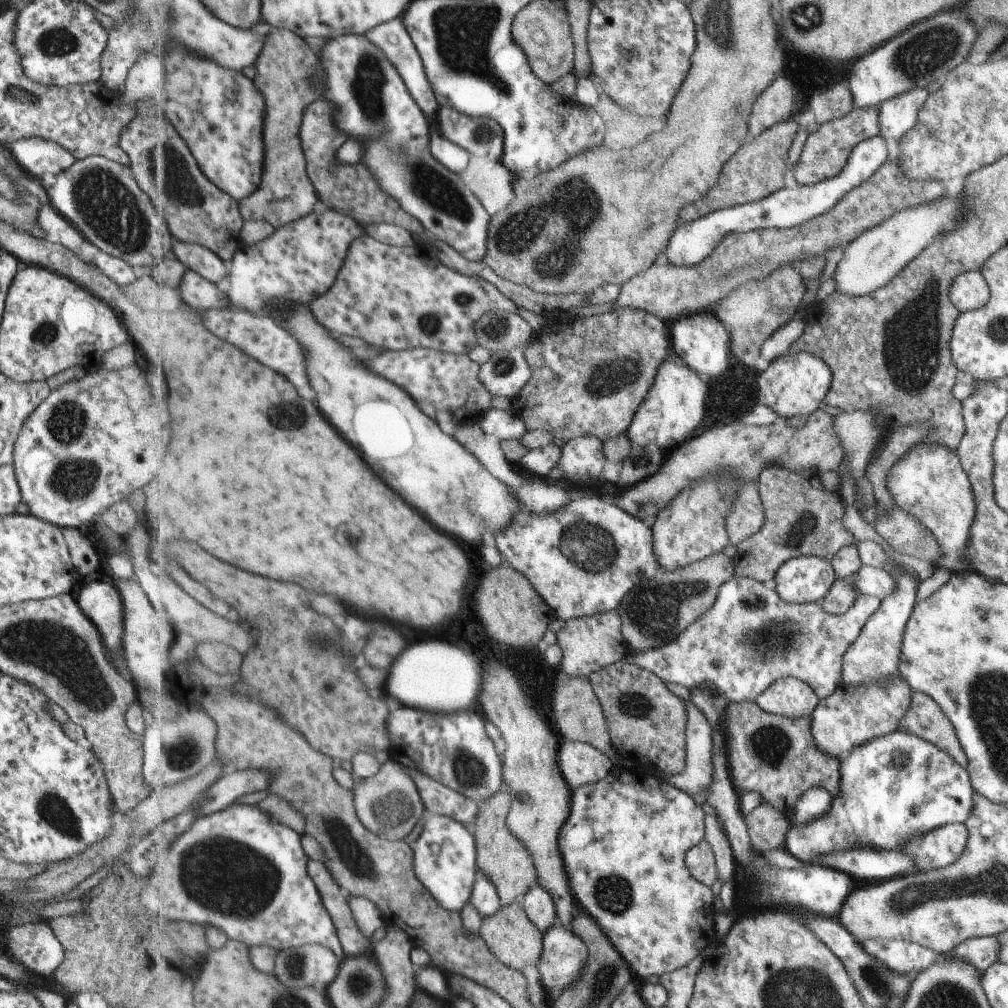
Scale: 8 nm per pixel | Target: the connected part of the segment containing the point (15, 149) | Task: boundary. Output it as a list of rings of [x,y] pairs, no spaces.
[[[41,138],[15,140],[7,147],[17,166],[31,179],[39,180],[45,172],[59,175],[75,161],[73,156],[55,142]]]

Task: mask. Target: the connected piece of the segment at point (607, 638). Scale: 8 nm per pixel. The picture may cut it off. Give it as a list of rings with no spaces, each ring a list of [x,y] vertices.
[[[618,611],[607,612],[607,614],[593,614],[567,621],[567,626],[557,634],[558,646],[563,650],[564,658],[558,671],[567,672],[575,678],[589,677],[593,672],[601,672],[605,668],[620,662],[628,654],[628,643],[623,636],[623,620]]]

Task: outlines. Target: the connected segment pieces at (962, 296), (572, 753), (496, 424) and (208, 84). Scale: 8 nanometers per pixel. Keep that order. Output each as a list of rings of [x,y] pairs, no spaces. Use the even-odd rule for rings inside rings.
[[[967,271],[954,278],[949,298],[959,312],[973,311],[990,300],[990,288],[980,271]]]
[[[580,741],[564,742],[559,750],[559,764],[572,790],[607,778],[615,768],[609,756],[595,746]]]
[[[512,408],[491,409],[481,419],[480,426],[487,436],[493,436],[502,442],[517,440],[528,432],[525,420]]]
[[[171,46],[166,54],[168,60],[168,87],[157,102],[166,111],[166,117],[174,125],[179,135],[186,140],[199,167],[211,182],[239,201],[251,196],[262,186],[266,167],[266,99],[259,94],[253,79],[247,78],[239,70],[223,68],[201,56],[189,54],[181,46]]]

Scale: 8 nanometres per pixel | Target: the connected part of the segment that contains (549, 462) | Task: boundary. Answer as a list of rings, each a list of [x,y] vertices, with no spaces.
[[[550,444],[544,448],[530,450],[517,465],[523,471],[527,471],[527,474],[549,479],[551,472],[557,468],[557,464],[561,460],[561,452],[563,450],[557,444]]]

